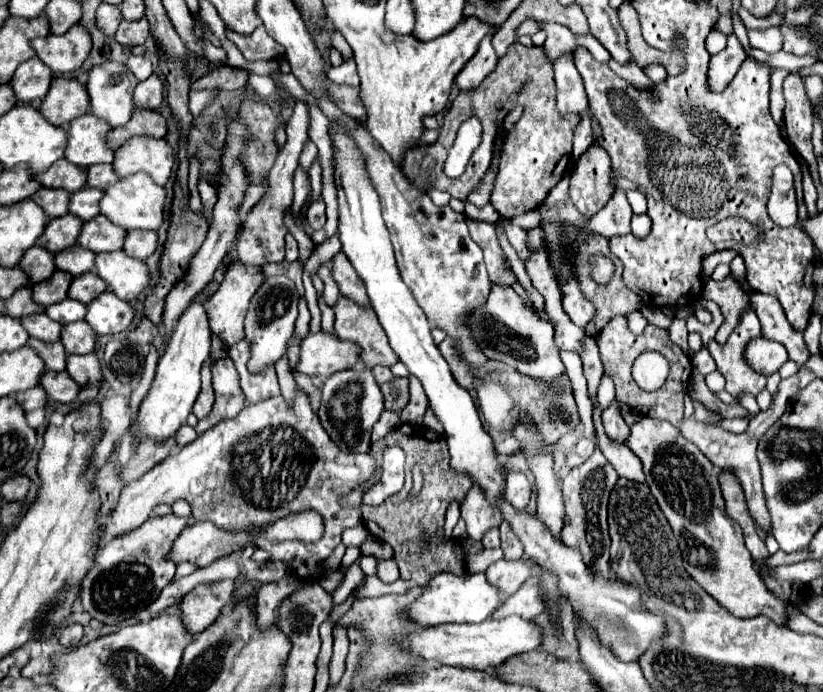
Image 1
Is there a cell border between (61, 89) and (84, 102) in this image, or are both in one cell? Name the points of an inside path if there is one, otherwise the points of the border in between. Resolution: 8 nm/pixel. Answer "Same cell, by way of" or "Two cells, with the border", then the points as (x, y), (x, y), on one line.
Same cell, by way of (69, 100)

